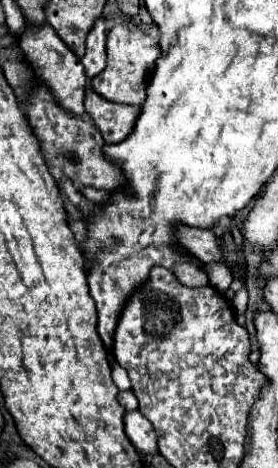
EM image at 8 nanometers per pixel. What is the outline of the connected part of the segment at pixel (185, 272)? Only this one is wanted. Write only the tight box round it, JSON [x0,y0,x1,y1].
[173,263,209,287]

